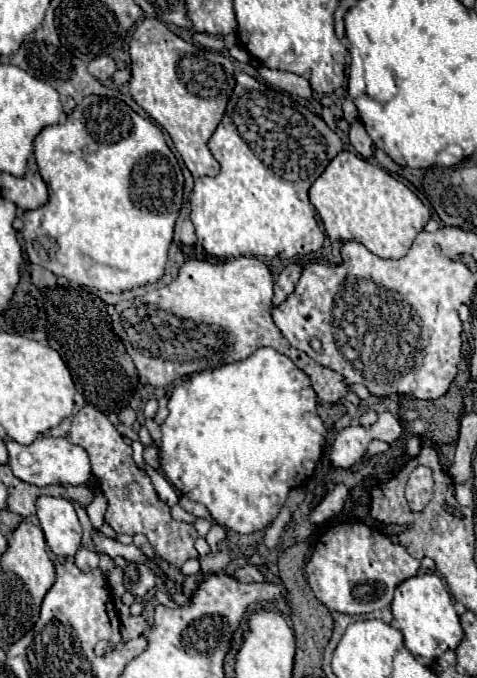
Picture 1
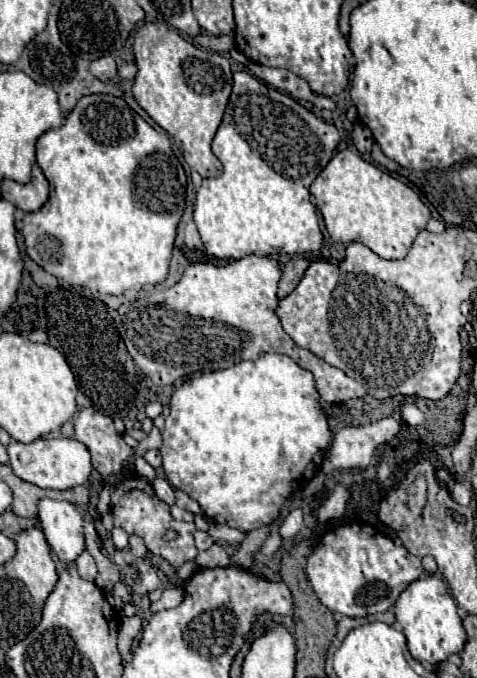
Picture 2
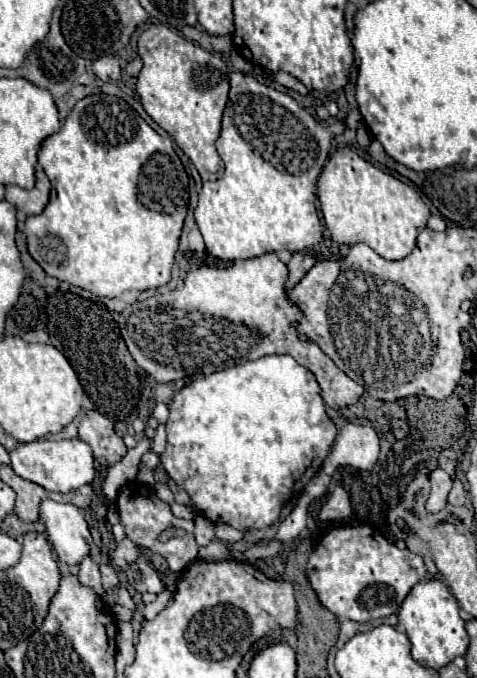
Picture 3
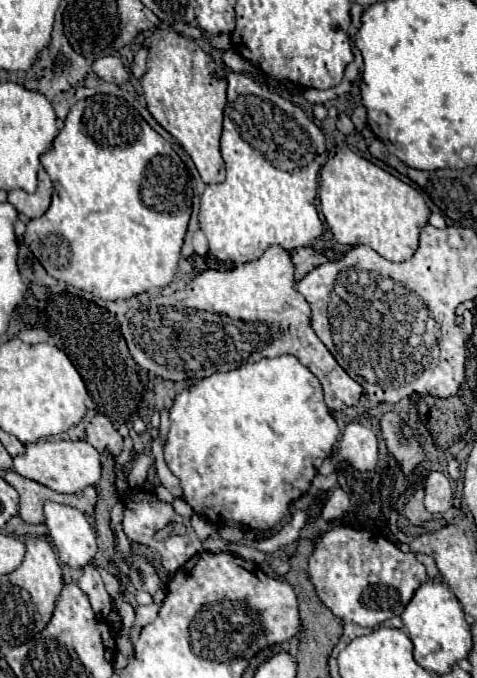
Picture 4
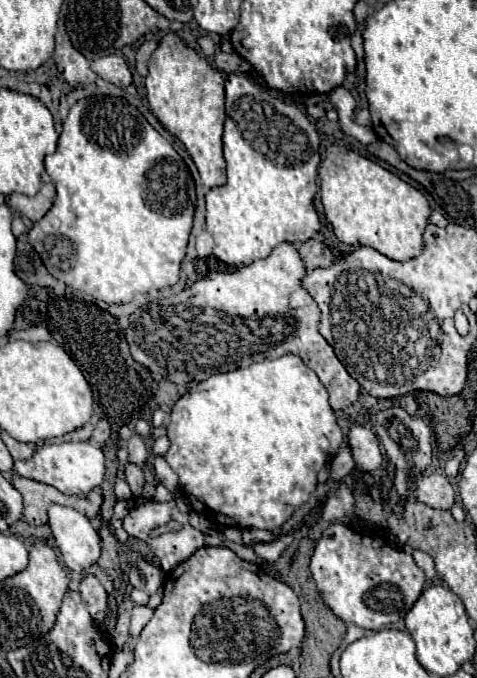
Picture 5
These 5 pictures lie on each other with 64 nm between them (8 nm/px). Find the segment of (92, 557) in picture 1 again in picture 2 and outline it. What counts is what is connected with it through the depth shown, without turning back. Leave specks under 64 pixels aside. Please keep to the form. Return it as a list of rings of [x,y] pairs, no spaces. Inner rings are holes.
[[[84,550],[82,554],[80,554],[80,558],[76,560],[76,566],[78,566],[78,572],[80,572],[80,576],[82,578],[96,578],[96,562],[94,562],[94,558]]]

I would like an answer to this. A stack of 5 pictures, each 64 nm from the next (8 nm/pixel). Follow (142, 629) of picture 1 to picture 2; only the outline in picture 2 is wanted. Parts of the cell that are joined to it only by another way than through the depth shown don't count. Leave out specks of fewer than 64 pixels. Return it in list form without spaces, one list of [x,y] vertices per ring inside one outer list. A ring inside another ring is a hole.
[[[136,614],[136,616],[130,616],[130,618],[124,618],[122,624],[120,624],[120,632],[118,632],[118,650],[124,654],[124,660],[130,662],[130,644],[132,640],[142,632],[142,618]]]

